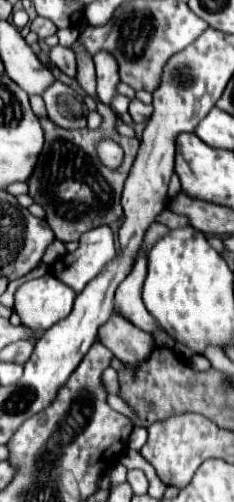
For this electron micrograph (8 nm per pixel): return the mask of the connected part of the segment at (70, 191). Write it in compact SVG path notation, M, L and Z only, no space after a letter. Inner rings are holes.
M75 42L73 52L77 54L77 84L95 100L97 112L102 115L103 122L96 130L83 128L83 130L67 130L51 122L47 116L39 116L41 128L45 132L45 144L37 158L37 166L27 180L29 184L29 196L33 202L43 206L45 220L51 226L53 234L61 242L77 242L81 234L97 228L97 226L111 226L113 222L123 218L121 208L121 192L123 184L129 176L129 170L133 166L133 160L139 150L139 140L121 136L117 130L117 114L113 110L99 110L99 98L95 96L95 66L93 58L83 50L79 42ZM107 136L119 142L125 148L125 160L119 170L107 170L95 154L95 142Z

